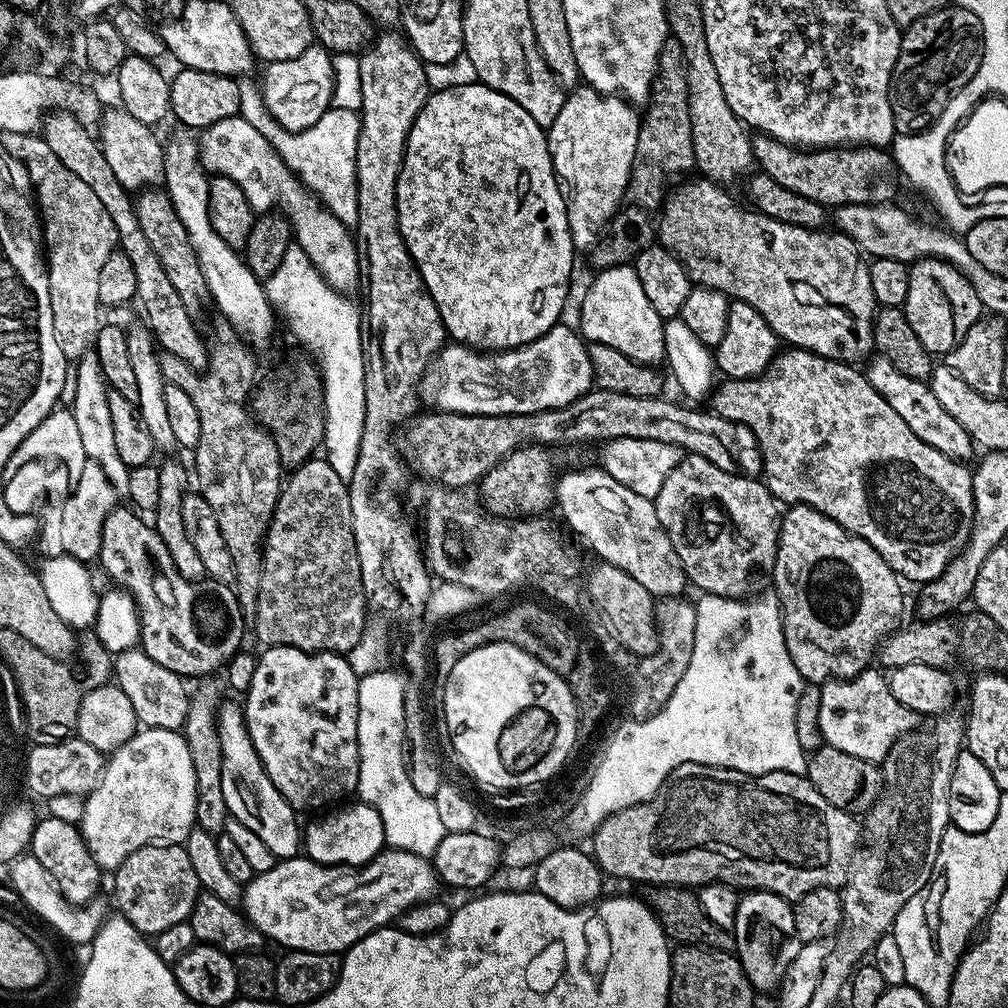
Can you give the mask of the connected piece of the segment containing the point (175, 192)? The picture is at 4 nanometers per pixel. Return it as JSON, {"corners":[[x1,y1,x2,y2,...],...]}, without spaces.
{"corners":[[180,130,164,144,164,178,163,187,172,199,172,208,182,220,186,234,190,238,190,246,194,246,194,254,202,266,202,276,206,278,206,286,211,303,229,320,231,331,239,334,253,349,264,348,272,340,276,332,274,309,264,292,261,277,255,276,243,255,231,248,222,238,218,238,214,228,210,226,210,210,208,209,209,173,200,164,200,149,195,135]]}

